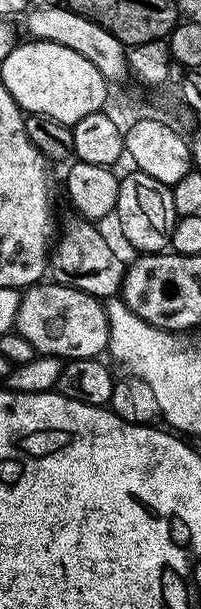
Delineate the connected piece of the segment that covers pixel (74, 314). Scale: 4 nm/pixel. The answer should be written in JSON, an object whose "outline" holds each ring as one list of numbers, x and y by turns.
{"outline":[[39,282,21,293,16,331,32,342,35,353,57,356,63,362,101,357,110,343,105,303,75,288,57,282,46,283]]}

